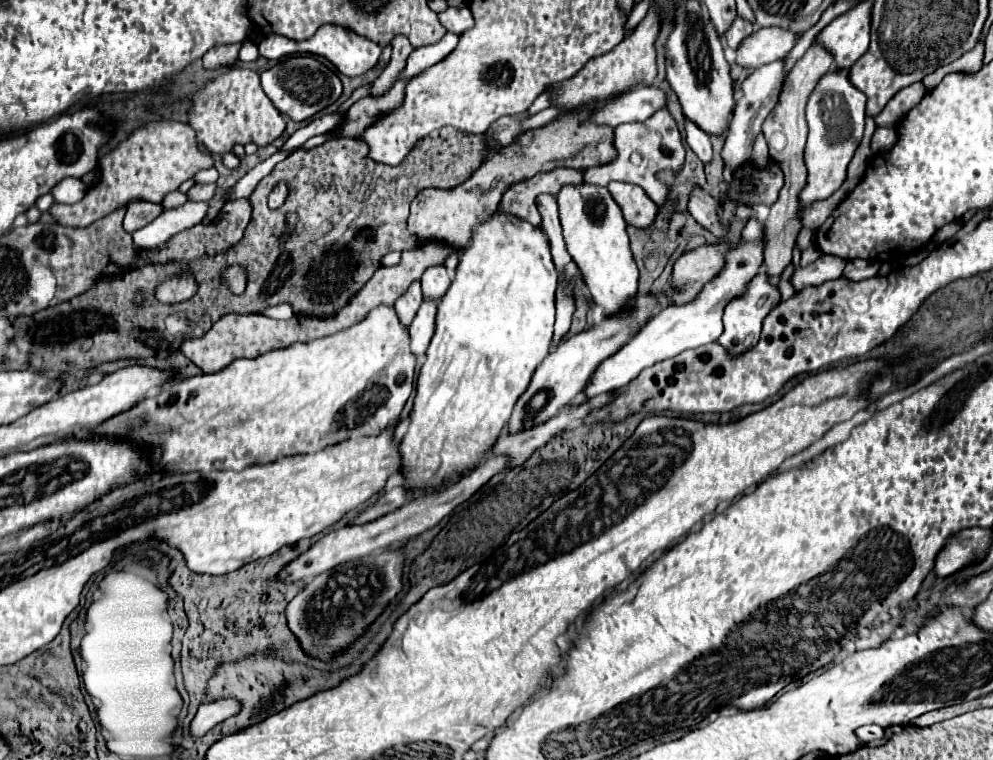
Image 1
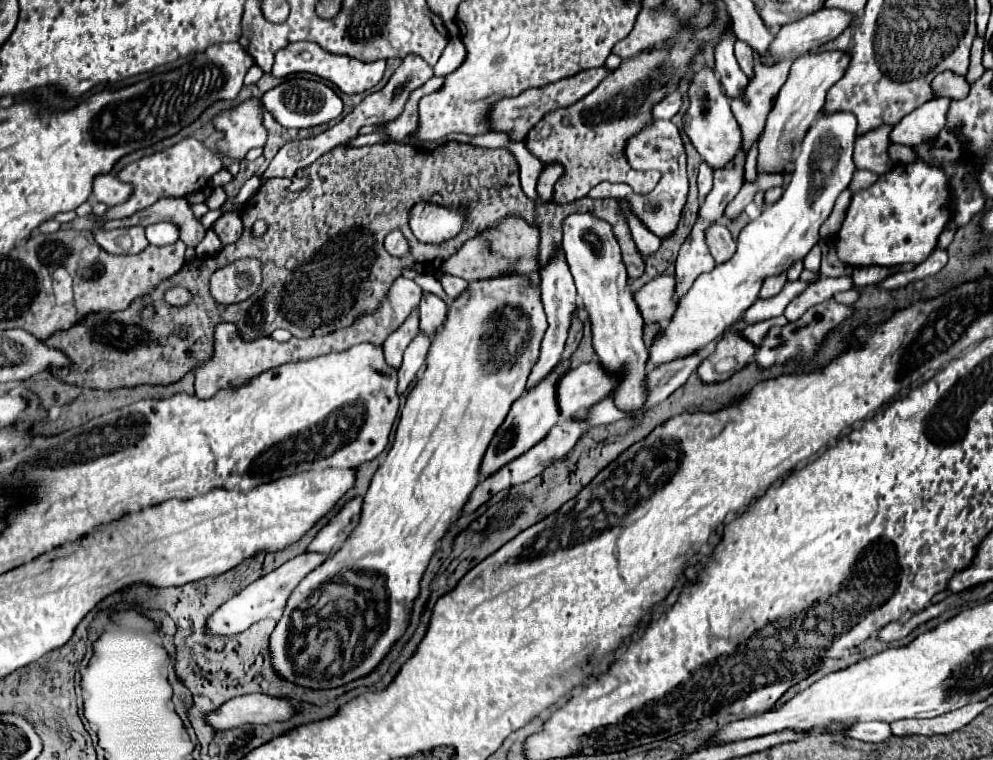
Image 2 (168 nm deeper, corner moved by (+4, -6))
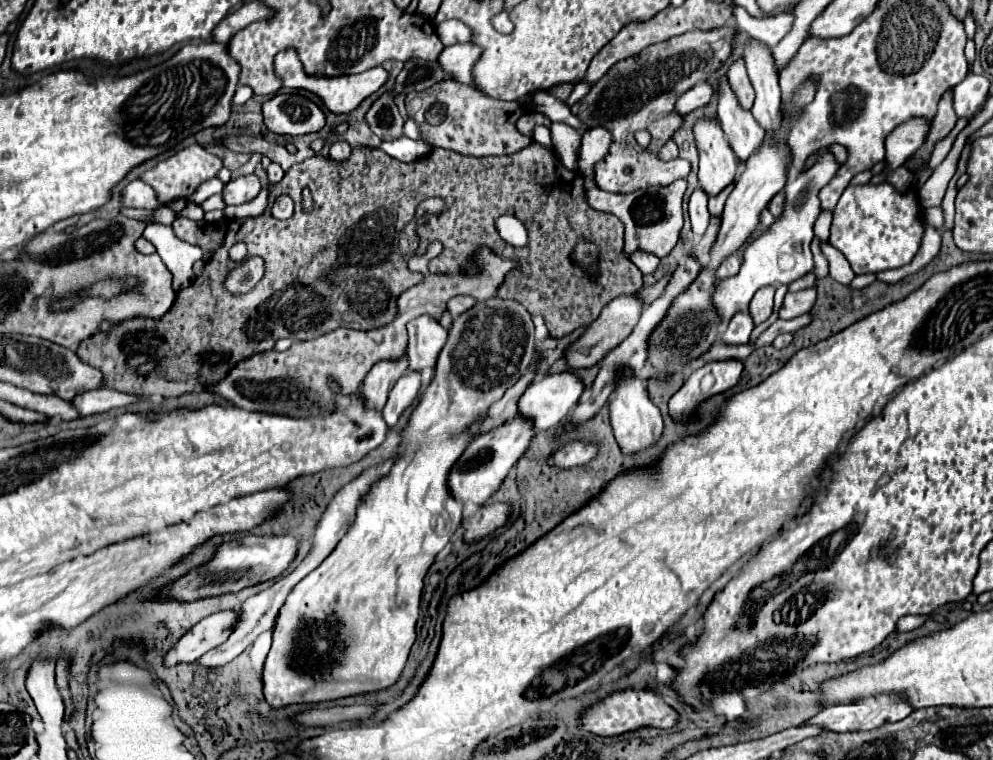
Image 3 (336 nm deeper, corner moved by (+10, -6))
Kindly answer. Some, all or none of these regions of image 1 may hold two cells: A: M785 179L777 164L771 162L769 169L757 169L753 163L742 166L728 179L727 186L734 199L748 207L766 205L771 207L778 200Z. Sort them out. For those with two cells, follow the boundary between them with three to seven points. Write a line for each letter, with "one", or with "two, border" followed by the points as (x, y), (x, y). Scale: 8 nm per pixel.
A: one

